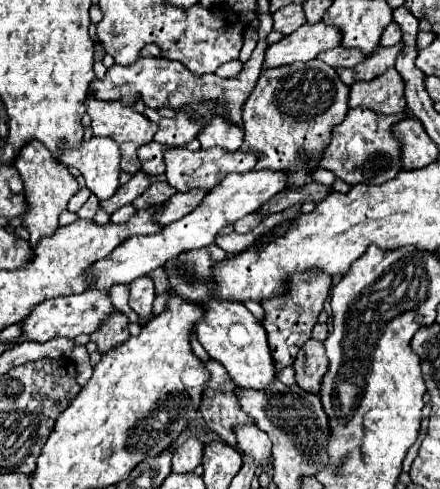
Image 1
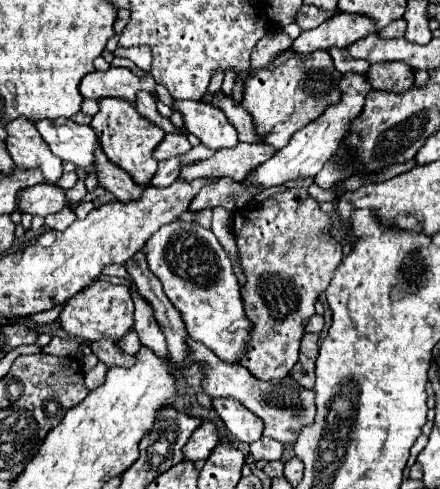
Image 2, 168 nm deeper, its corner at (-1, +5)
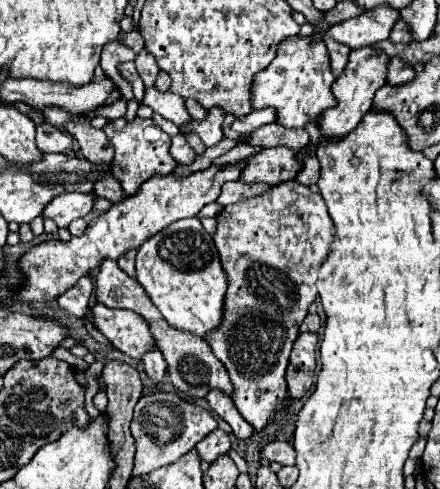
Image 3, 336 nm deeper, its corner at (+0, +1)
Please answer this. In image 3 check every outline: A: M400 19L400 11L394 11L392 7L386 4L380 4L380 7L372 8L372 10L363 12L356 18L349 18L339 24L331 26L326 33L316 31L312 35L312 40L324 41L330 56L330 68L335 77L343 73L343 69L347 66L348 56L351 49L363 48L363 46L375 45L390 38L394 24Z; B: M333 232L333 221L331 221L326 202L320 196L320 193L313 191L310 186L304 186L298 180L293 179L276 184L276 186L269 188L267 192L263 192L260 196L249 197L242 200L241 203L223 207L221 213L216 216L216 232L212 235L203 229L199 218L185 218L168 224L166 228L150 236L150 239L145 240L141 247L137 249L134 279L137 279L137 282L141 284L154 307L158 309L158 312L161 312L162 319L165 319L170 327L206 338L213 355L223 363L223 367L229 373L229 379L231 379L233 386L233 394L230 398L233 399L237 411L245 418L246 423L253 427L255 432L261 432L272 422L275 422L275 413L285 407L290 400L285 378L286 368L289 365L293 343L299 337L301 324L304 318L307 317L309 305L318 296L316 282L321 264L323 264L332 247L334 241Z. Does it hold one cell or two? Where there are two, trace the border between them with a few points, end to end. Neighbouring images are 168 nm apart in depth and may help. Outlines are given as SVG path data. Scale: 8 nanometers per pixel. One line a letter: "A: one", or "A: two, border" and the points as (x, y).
A: two, border (323, 40), (326, 37), (333, 38), (344, 43), (350, 49)
B: two, border (212, 235), (214, 248), (226, 276), (227, 286), (224, 294), (220, 324), (206, 338)

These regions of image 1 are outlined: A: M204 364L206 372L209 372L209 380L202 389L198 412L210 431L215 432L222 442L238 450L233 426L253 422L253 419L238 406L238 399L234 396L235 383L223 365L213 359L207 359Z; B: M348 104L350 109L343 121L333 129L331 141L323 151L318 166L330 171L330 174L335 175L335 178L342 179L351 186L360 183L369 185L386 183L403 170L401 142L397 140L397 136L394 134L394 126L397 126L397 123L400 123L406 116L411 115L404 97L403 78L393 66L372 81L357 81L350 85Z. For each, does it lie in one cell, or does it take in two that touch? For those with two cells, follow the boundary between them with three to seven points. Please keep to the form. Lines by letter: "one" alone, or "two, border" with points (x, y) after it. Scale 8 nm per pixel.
A: one
B: two, border (350, 108), (363, 104), (373, 111), (384, 114), (394, 114), (407, 108)

